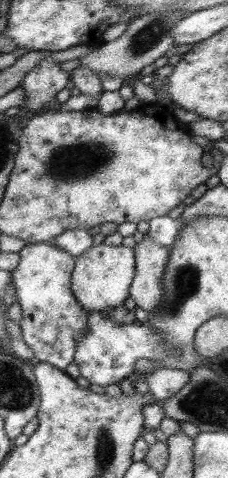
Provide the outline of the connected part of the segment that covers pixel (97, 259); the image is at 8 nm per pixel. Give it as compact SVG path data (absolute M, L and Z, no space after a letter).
M100 243L75 258L71 291L85 311L101 312L106 308L124 305L135 275L134 249L128 246L109 246Z

